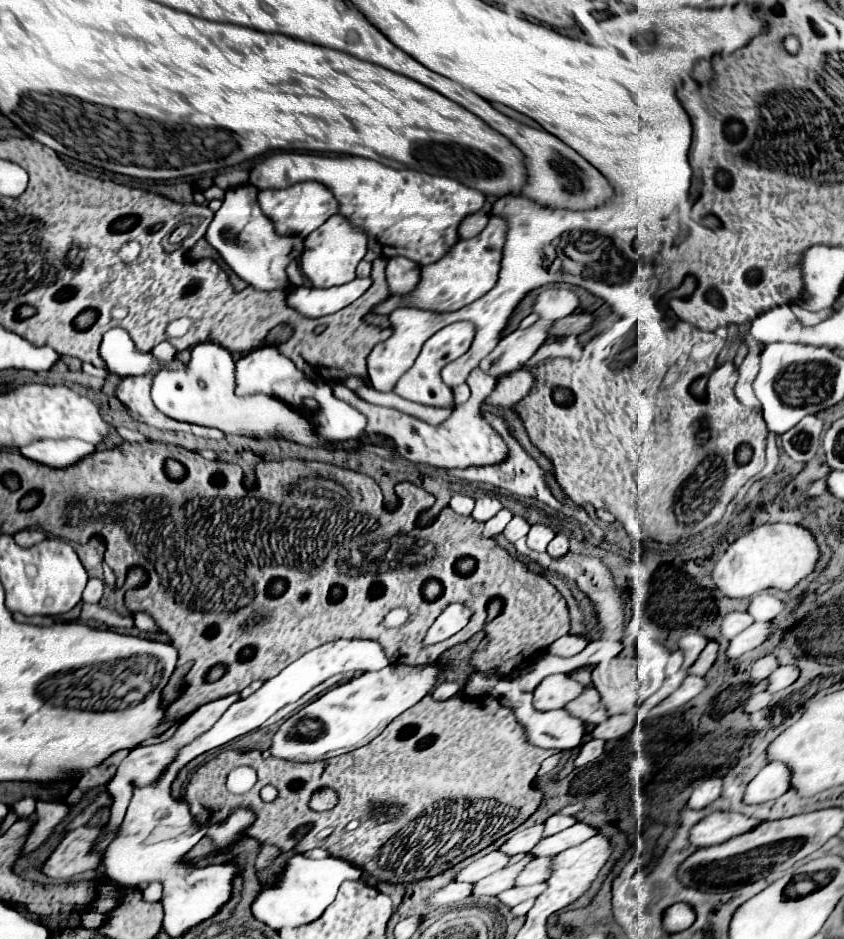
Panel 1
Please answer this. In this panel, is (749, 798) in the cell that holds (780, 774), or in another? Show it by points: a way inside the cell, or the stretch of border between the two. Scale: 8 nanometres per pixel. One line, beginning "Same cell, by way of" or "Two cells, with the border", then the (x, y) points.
Same cell, by way of (764, 785)

